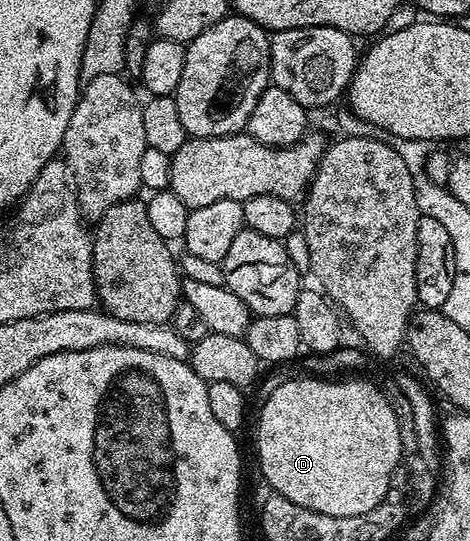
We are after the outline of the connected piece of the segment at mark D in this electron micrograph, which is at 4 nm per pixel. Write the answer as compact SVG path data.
M307 377L308 379L290 379L270 391L270 396L262 403L262 412L258 415L258 467L266 478L269 490L276 495L288 497L296 505L304 509L312 509L316 513L328 513L332 517L356 517L356 513L368 513L368 509L376 509L387 498L390 491L390 474L404 459L404 448L400 437L400 425L396 421L396 413L392 409L387 392L381 391L374 383L366 379L350 379L354 377Z

